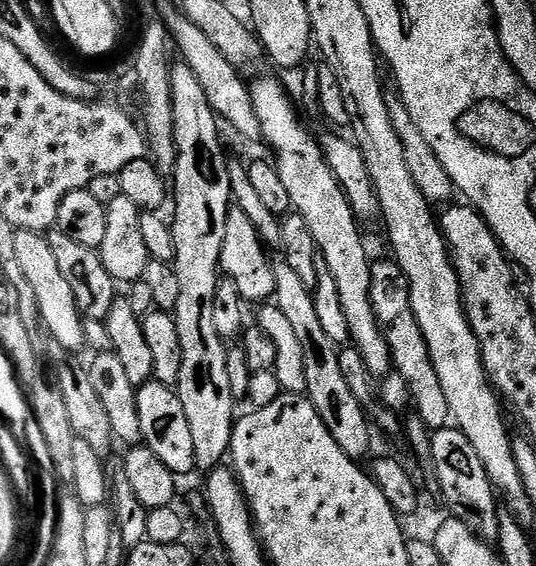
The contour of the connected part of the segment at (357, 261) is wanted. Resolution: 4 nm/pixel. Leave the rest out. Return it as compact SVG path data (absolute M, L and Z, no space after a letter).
M263 76L260 80L251 80L249 84L253 98L253 110L257 110L257 122L261 122L262 143L271 147L275 169L281 174L281 183L285 190L289 190L291 207L301 217L305 218L305 226L309 226L309 234L313 234L315 244L319 247L319 254L329 266L329 274L333 274L333 282L337 282L337 294L341 294L341 308L345 314L346 335L351 335L350 343L365 358L365 366L372 377L380 378L388 371L392 371L391 351L389 350L383 331L379 329L377 318L373 314L371 305L371 265L372 257L367 257L367 248L363 245L363 236L359 233L360 221L357 219L347 195L337 182L333 170L327 165L323 157L323 150L318 139L311 137L309 129L303 125L301 117L295 113L295 104L287 93L287 88L275 76Z

